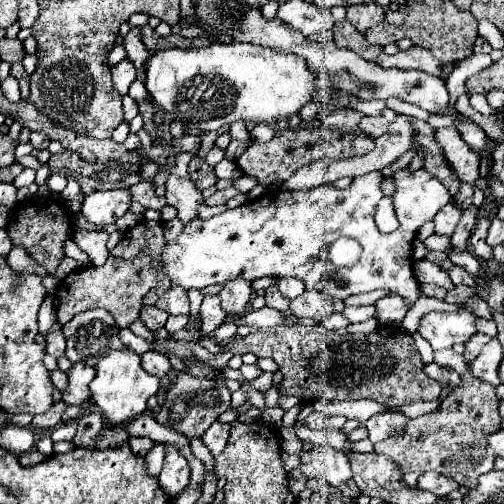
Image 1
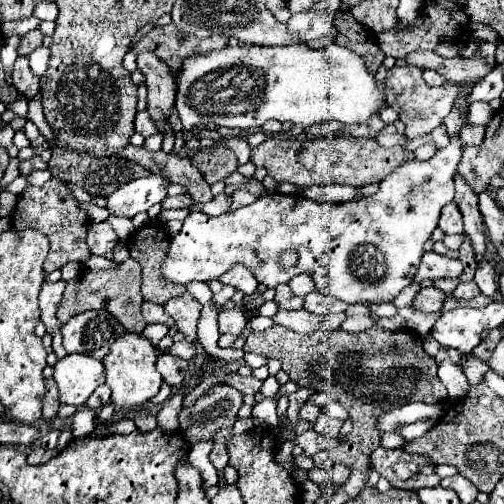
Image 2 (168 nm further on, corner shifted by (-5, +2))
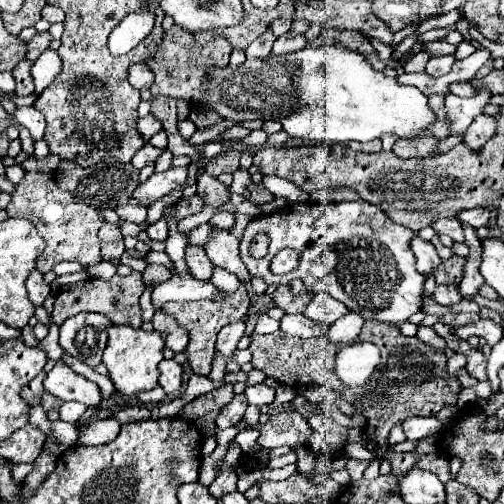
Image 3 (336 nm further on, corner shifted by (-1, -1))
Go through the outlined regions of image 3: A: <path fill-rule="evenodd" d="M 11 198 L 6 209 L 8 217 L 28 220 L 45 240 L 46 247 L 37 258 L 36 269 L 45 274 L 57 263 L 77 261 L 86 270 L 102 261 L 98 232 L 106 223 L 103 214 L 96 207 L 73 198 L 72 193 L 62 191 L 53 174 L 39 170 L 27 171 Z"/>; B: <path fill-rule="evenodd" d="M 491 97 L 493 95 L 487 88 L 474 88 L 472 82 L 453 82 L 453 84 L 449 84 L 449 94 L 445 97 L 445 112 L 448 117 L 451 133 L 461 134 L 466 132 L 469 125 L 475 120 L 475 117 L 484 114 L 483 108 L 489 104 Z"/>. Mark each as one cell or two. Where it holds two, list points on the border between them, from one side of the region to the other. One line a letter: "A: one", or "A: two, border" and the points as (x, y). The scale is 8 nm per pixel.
A: one
B: two, border (475, 88), (471, 96), (449, 94)

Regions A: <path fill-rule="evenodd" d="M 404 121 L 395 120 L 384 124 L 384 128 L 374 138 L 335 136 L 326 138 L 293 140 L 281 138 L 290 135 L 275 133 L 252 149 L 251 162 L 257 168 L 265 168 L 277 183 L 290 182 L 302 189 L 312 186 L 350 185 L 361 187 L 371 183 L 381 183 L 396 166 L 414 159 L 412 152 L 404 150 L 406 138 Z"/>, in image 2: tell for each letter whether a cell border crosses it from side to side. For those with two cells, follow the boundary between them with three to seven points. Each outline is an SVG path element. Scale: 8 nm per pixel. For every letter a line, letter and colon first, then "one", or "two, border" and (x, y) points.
A: two, border (374, 139), (387, 148), (398, 144), (403, 146)

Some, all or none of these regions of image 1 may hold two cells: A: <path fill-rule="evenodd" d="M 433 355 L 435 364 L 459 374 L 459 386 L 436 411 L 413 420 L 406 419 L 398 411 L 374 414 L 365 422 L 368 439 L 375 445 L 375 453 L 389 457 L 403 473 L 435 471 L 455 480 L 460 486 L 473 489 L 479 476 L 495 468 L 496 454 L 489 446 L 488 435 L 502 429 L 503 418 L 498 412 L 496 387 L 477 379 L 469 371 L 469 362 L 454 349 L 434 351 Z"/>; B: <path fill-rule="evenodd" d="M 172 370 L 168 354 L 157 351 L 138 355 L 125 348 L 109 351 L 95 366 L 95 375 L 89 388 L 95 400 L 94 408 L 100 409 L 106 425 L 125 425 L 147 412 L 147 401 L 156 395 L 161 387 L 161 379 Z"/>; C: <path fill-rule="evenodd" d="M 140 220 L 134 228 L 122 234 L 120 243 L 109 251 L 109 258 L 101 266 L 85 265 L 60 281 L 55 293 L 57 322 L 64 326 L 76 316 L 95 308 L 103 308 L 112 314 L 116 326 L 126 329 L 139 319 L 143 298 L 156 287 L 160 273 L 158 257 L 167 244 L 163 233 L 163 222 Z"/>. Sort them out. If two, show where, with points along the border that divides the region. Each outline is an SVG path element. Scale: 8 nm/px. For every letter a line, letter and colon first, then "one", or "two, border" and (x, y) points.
A: two, border (408, 420), (405, 423), (403, 433), (382, 439), (375, 445)
B: two, border (141, 355), (140, 364), (148, 372), (160, 379)
C: two, border (109, 255), (133, 258), (141, 252), (147, 252), (157, 260)

